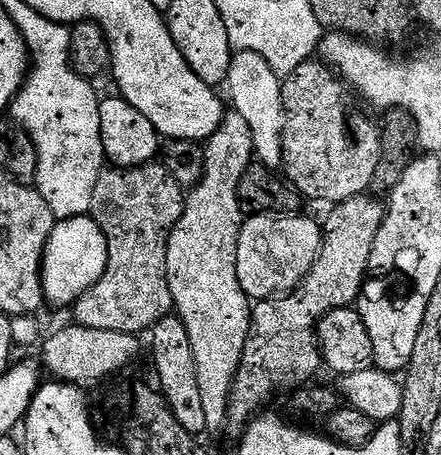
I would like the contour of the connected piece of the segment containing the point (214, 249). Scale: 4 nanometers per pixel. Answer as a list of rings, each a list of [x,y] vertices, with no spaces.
[[[234,112],[224,113],[221,124],[203,146],[203,175],[201,180],[186,195],[181,220],[173,228],[167,245],[167,283],[175,301],[173,310],[189,332],[189,344],[193,347],[193,364],[197,364],[197,385],[201,387],[201,401],[208,431],[222,431],[227,425],[229,392],[245,352],[245,340],[251,327],[252,299],[237,280],[237,240],[245,215],[239,203],[239,185],[245,172],[253,164],[253,132],[245,124],[245,116]]]

